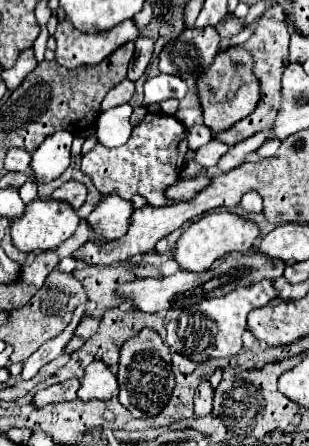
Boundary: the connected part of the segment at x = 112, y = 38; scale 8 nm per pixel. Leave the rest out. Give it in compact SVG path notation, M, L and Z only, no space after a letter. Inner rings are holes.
M64 19L54 33L54 59L64 67L98 65L120 45L138 39L138 35L140 31L134 21L124 21L124 25L116 25L116 29L110 29L108 33L80 33L68 19Z

